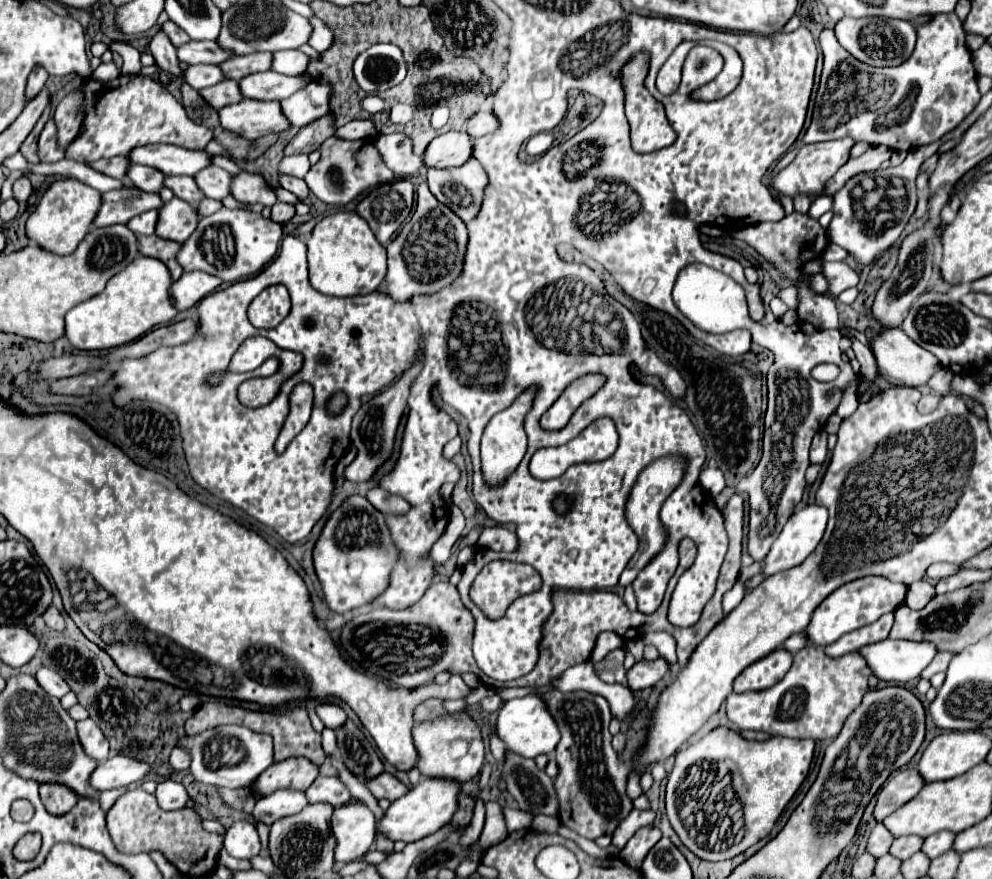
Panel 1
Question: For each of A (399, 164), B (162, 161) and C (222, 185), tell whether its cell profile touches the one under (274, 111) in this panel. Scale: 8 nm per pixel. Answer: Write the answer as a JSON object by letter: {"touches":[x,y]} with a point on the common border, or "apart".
{"A":"apart","B":"apart","C":"apart"}

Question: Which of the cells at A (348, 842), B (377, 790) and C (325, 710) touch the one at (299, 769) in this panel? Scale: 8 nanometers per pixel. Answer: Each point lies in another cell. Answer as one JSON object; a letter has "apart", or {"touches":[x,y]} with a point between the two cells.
{"A":"apart","B":"apart","C":"apart"}

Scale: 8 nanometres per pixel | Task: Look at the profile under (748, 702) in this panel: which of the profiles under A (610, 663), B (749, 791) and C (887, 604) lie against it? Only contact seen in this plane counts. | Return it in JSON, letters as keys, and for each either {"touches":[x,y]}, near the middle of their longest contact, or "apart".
{"A":"apart","B":{"touches":[794,738]},"C":{"touches":[817,645]}}

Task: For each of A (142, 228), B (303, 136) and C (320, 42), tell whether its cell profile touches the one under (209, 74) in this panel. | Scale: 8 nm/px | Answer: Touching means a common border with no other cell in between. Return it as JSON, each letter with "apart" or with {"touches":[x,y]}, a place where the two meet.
{"A":"apart","B":"apart","C":"apart"}

